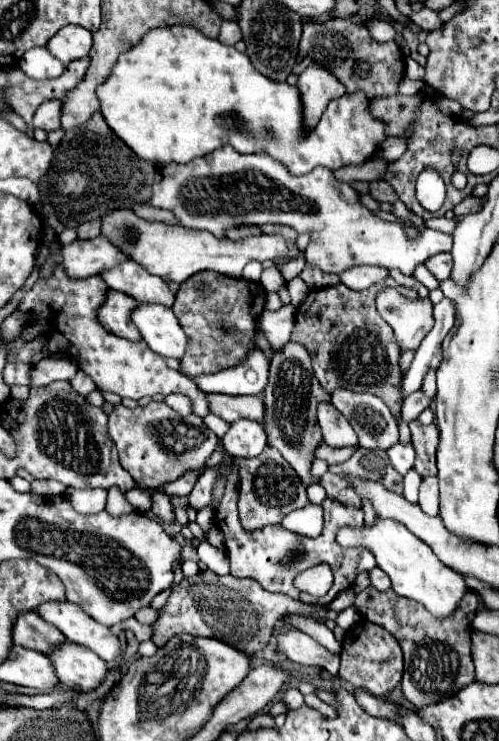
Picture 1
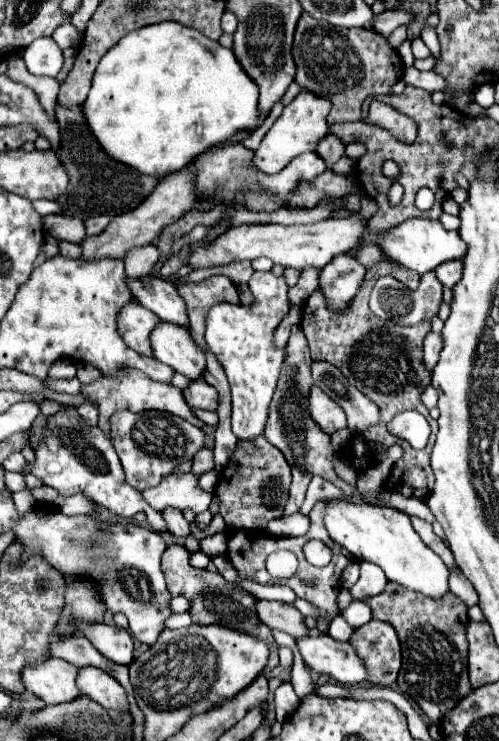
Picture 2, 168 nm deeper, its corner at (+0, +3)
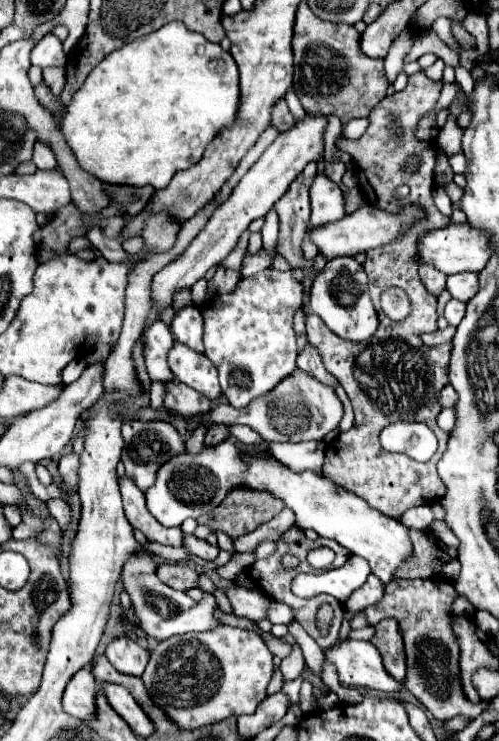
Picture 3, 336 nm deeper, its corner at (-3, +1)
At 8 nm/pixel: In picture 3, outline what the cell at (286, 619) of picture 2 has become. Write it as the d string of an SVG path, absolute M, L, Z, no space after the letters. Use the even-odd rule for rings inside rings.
M229 586L225 590L225 594L231 602L231 612L235 616L245 616L245 618L251 618L255 622L265 618L267 602L259 590L247 590L243 586Z

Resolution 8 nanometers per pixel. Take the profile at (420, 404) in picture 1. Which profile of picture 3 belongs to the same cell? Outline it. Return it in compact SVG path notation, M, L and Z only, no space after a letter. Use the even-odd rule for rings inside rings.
M445 386L445 390L441 390L441 398L439 398L443 408L453 408L457 402L457 392L453 390L453 386Z

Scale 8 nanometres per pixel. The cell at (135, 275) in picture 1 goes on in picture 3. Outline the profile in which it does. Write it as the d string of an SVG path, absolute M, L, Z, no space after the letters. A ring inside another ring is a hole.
M187 306L175 314L173 324L171 324L171 332L173 332L177 342L203 354L205 348L201 346L201 334L203 334L201 318L203 316L201 316L197 306Z

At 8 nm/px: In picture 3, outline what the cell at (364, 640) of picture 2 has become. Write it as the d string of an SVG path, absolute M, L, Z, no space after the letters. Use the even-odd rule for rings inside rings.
M387 618L381 620L375 626L375 636L371 638L371 642L377 646L377 650L383 654L383 662L387 672L403 682L405 674L407 674L407 666L405 666L405 648L403 648L403 636L399 630L399 624L395 618Z

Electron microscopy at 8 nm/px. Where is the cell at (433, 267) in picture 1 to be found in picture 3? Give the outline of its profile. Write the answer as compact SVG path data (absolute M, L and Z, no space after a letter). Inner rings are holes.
M463 272L463 274L453 274L447 278L447 290L455 300L469 302L473 294L477 294L477 274Z

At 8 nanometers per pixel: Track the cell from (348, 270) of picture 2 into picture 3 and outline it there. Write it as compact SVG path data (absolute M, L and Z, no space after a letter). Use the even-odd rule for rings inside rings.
M341 256L341 258L333 258L327 262L327 266L319 272L319 276L313 282L311 308L315 314L323 318L323 322L329 326L331 332L351 342L363 342L371 338L379 326L379 318L373 308L369 288L367 288L367 274L353 256ZM347 296L353 298L353 304L351 306L339 304L339 300Z

